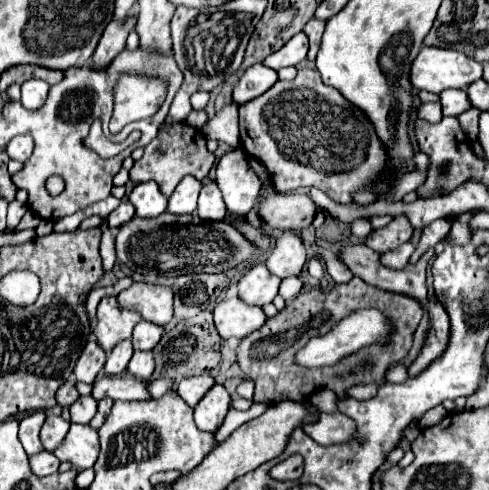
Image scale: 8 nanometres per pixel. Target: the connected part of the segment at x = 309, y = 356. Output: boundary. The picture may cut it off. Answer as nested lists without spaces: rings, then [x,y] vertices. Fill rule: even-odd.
[[[368,308],[368,310],[358,310],[354,314],[350,314],[348,318],[344,318],[336,328],[332,328],[328,334],[312,338],[298,354],[296,354],[296,362],[308,368],[314,366],[328,366],[328,364],[336,364],[342,356],[352,354],[360,348],[364,348],[366,344],[374,344],[374,342],[384,342],[388,336],[388,320],[382,316],[382,312],[378,312],[376,308]]]

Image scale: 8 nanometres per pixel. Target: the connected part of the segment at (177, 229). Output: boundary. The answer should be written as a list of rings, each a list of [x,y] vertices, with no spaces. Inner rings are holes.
[[[168,210],[162,212],[156,218],[132,218],[130,222],[122,224],[116,230],[116,254],[122,264],[126,264],[132,272],[144,274],[144,276],[180,276],[180,274],[222,274],[246,260],[250,260],[258,248],[242,234],[238,232],[230,222],[208,222],[194,218],[190,222],[190,216],[176,216]]]

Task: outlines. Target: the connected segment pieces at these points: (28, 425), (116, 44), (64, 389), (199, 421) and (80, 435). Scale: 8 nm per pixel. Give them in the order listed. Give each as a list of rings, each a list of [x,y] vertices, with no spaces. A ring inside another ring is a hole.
[[[38,410],[34,414],[28,414],[20,420],[20,442],[26,450],[26,454],[36,454],[36,452],[42,452],[42,444],[38,440],[38,432],[44,424],[44,412]]]
[[[128,16],[124,22],[110,22],[104,28],[104,34],[100,38],[100,44],[96,46],[96,52],[92,56],[92,68],[108,68],[108,64],[124,50],[126,36],[134,28],[136,18]]]
[[[64,382],[60,388],[58,388],[58,392],[56,392],[56,400],[58,400],[58,404],[64,408],[64,406],[72,406],[72,402],[76,402],[76,398],[78,398],[78,392],[76,392],[76,388],[74,388],[74,382]]]
[[[214,384],[194,408],[194,422],[200,430],[214,432],[222,422],[230,406],[230,394],[222,384]]]
[[[70,424],[64,442],[54,450],[54,456],[62,462],[70,462],[76,470],[92,468],[100,452],[98,432],[90,426]]]

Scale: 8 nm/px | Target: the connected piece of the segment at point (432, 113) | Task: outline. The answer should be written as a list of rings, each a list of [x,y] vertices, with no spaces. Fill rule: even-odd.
[[[424,102],[418,106],[418,116],[428,122],[440,122],[442,120],[442,108],[440,102]]]

